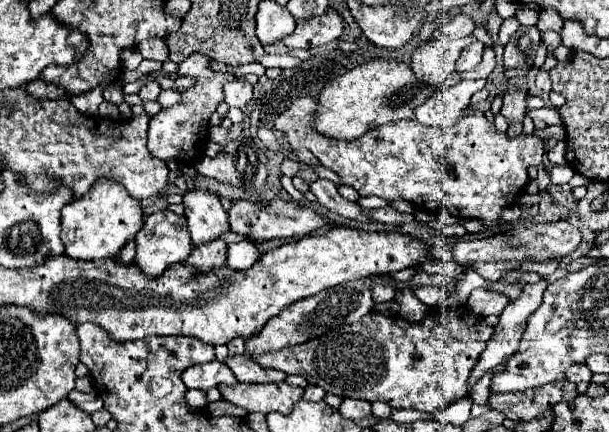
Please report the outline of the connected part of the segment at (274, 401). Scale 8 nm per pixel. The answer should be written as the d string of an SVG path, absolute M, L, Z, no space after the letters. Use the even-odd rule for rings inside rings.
M238 382L236 386L220 384L218 390L222 392L222 398L248 410L248 412L280 412L290 414L294 404L302 398L304 390L298 386L290 386L286 382L276 384L244 384Z

